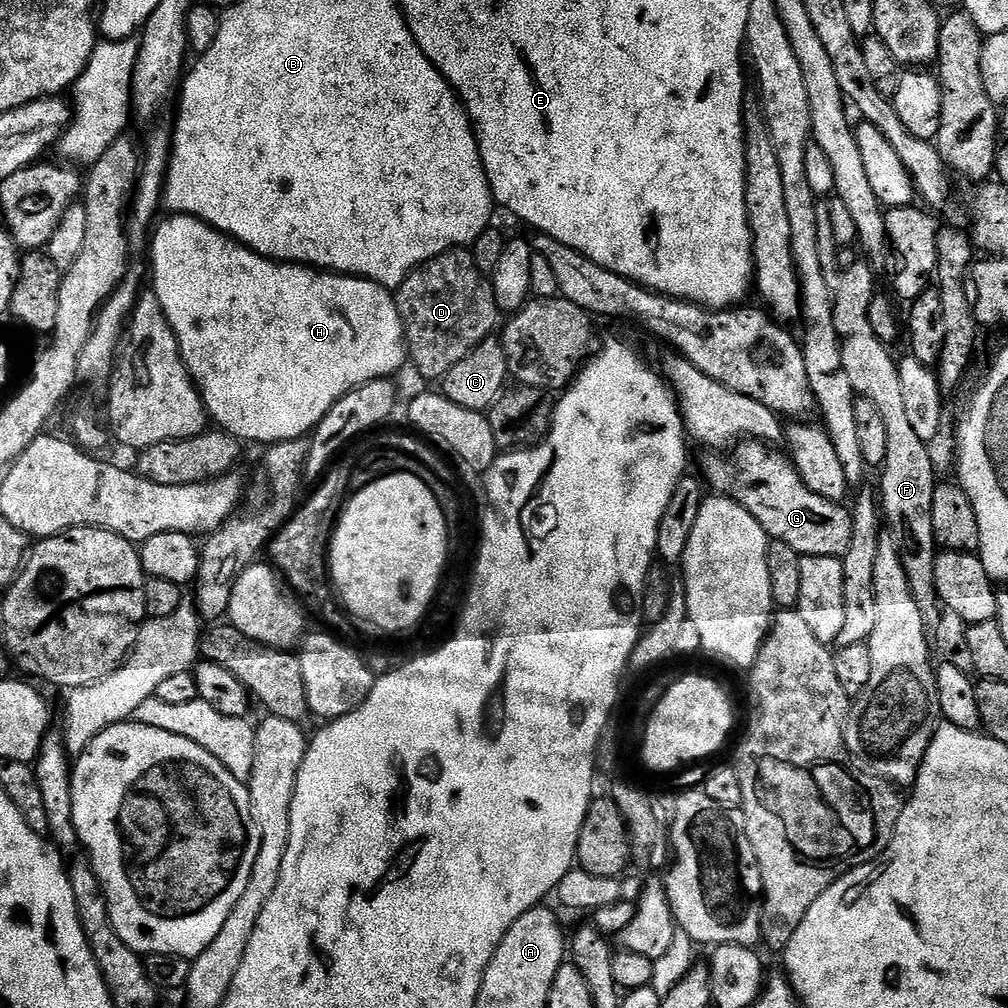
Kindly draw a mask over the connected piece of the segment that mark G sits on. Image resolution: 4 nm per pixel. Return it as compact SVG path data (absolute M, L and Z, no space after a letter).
M740 442L735 445L731 454L709 455L712 457L704 464L705 477L703 476L707 487L713 493L723 494L729 500L735 500L737 504L741 504L763 526L771 539L786 542L786 546L794 546L794 550L798 550L802 558L805 556L842 558L846 550L850 550L851 511L843 503L827 500L810 491L806 482L797 474L791 459L783 451L782 453L771 452L768 448L771 447L764 442Z

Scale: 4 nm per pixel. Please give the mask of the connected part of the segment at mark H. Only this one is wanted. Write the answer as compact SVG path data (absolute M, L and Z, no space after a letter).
M172 214L169 220L161 219L155 225L150 236L152 248L152 284L151 291L156 293L158 302L162 302L164 317L176 335L180 347L180 358L192 375L192 383L204 399L204 406L213 421L216 420L223 431L229 432L241 442L253 440L259 446L277 444L279 440L298 440L307 437L328 411L350 390L359 384L371 380L383 380L395 377L395 372L406 364L406 345L404 343L404 323L398 314L393 293L373 280L362 280L359 276L345 276L335 272L326 272L309 268L303 264L281 264L278 260L267 260L252 251L245 244L239 244L232 237L211 228L205 220L193 216Z

